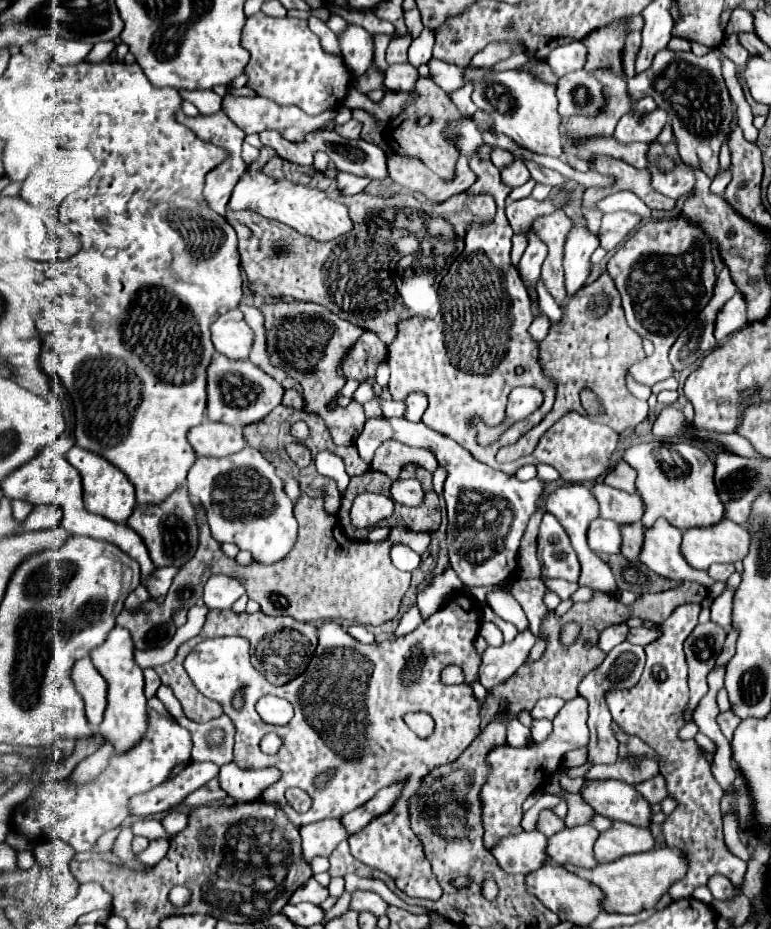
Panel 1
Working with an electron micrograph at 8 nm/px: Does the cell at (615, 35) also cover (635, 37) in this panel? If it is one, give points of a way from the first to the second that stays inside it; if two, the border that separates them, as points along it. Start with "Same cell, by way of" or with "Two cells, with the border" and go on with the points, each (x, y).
Two cells, with the border (623, 76), (624, 68), (621, 55), (622, 50), (624, 50), (625, 39), (627, 38), (628, 33)

